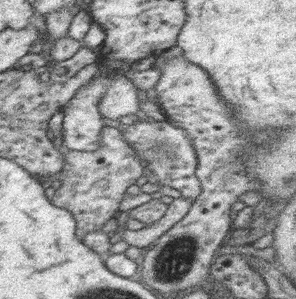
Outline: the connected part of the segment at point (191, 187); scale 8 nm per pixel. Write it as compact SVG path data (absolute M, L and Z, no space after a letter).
M147 118L127 126L126 130L122 131L122 135L135 150L137 159L154 173L158 182L178 190L181 192L182 198L188 198L194 203L202 192L196 174L198 168L197 152L187 132L184 132L181 126L178 127L177 124L172 124L168 119L156 122L152 118Z

